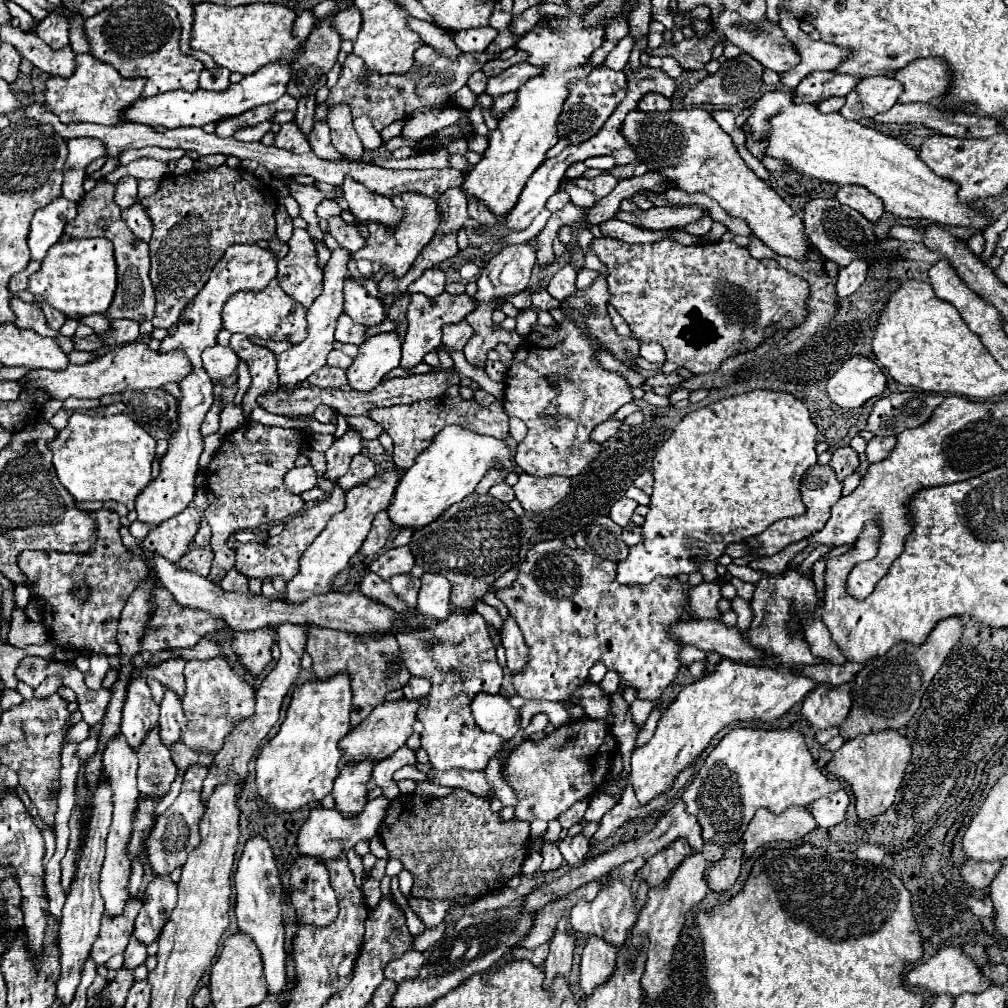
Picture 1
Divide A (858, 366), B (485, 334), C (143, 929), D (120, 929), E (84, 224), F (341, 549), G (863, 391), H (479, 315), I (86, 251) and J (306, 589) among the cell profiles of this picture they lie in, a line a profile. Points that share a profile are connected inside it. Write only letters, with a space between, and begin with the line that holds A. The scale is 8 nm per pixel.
A G
B H
C
D
E
F J
I

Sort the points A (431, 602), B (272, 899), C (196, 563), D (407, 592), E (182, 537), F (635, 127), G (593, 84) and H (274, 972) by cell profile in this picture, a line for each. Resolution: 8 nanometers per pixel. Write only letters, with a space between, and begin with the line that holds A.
A
B H
C
D
E
F
G

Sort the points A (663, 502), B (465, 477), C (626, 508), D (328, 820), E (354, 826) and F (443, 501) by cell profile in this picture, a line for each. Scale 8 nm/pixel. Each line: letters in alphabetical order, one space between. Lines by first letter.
A
B F
C
D E

